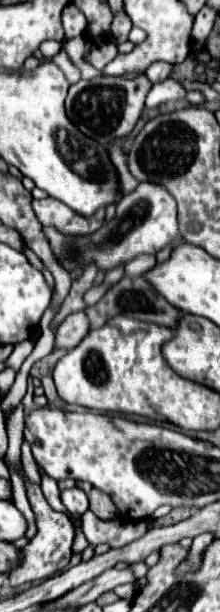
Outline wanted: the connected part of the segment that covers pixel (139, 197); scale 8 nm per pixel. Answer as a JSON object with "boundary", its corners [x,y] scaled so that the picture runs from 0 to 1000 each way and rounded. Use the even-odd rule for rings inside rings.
{"boundary":[[[673,297],[627,301],[618,310],[573,317],[527,337],[527,353],[491,359],[464,373],[445,373],[427,382],[300,386],[236,369],[209,369],[191,379],[227,395],[255,428],[273,428],[273,435],[309,444],[391,441],[409,431],[427,431],[445,444],[500,444],[609,425],[618,418],[709,415],[755,402],[800,405],[827,399],[791,324],[755,314],[755,307],[718,301],[673,301]]]}

